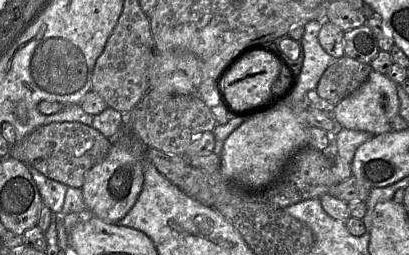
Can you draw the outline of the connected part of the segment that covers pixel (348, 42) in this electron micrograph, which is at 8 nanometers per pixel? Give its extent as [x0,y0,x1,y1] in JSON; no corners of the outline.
[344,24,380,63]

